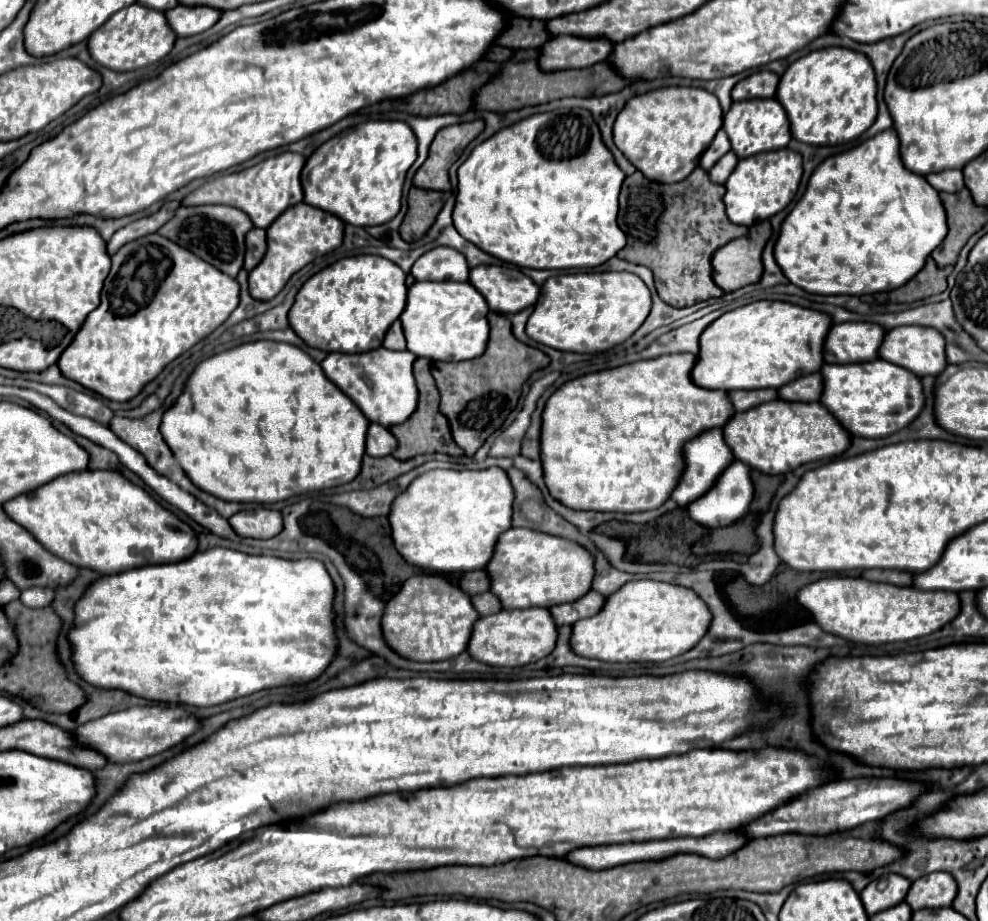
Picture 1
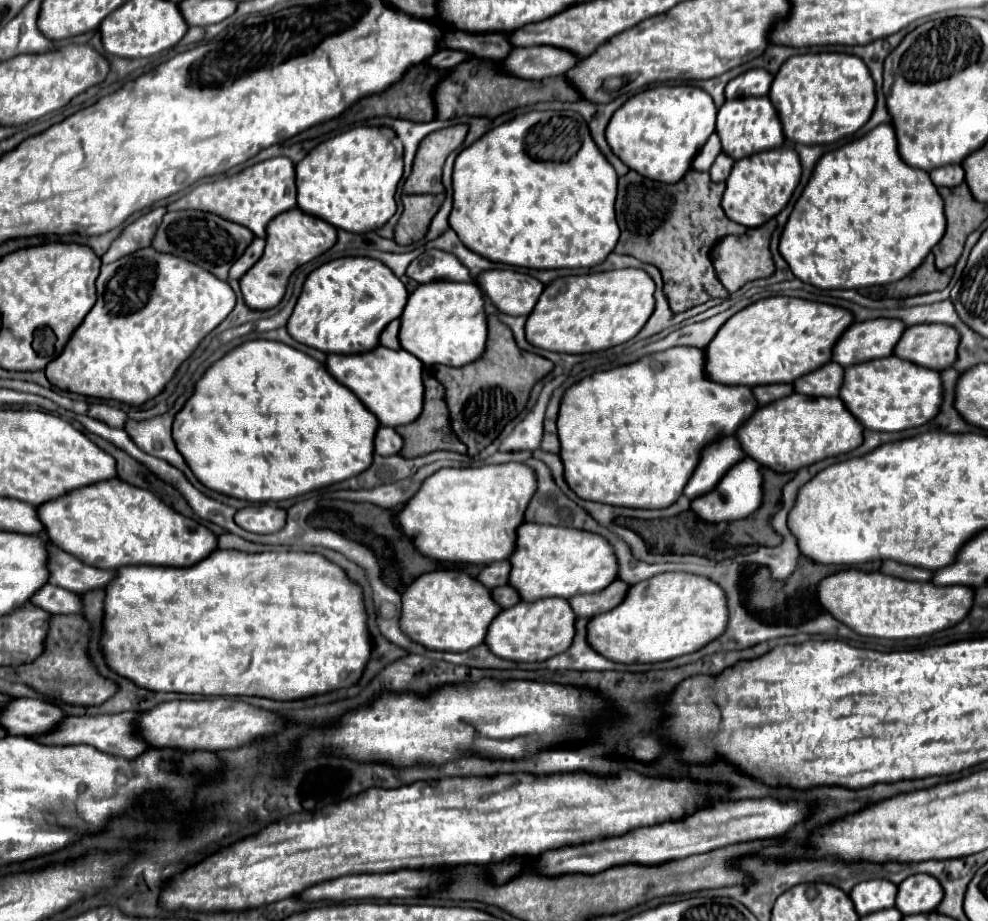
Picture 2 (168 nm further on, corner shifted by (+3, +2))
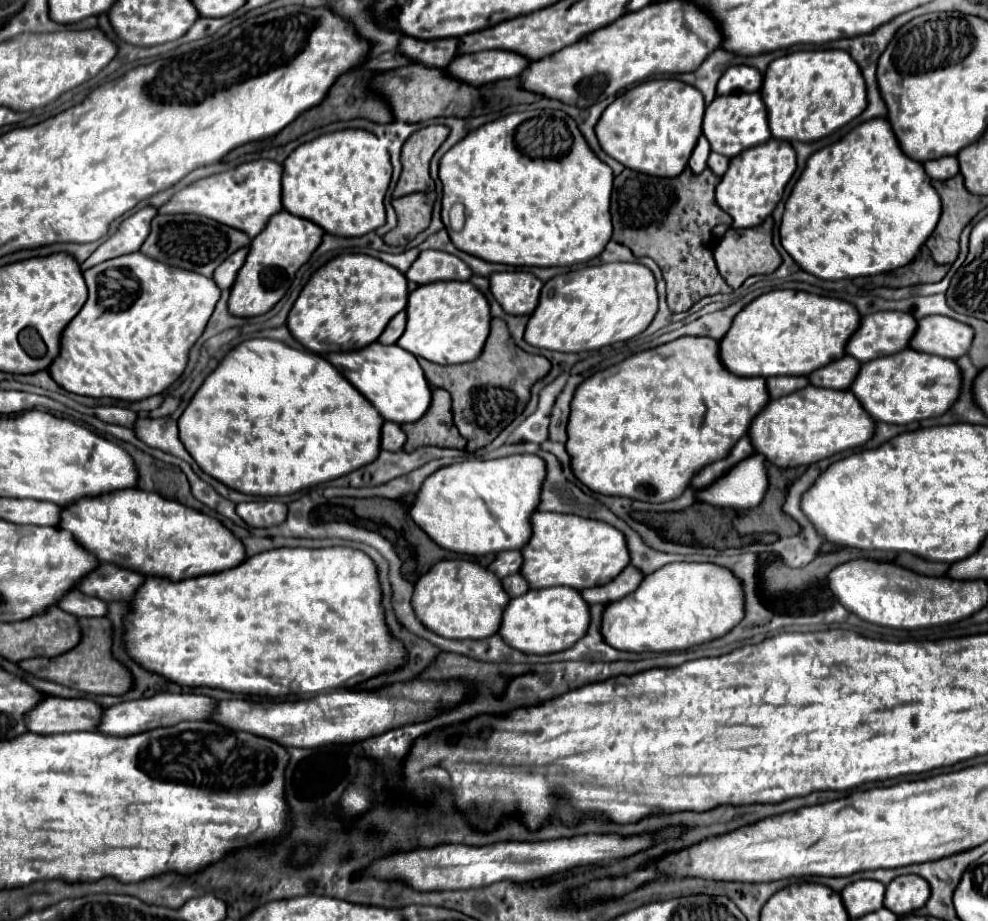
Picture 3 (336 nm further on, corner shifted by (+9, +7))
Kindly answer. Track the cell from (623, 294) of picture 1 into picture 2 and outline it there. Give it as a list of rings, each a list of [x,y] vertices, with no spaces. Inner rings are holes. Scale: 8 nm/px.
[[[623,268],[581,276],[563,276],[545,286],[535,310],[527,316],[527,342],[565,354],[607,350],[631,340],[649,320],[655,308],[655,284],[645,270]]]

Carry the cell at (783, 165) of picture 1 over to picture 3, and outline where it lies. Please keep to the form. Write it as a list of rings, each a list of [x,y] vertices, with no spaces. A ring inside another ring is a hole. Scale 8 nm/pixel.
[[[769,139],[767,143],[745,149],[737,157],[733,157],[727,173],[717,185],[717,203],[733,217],[733,227],[761,225],[781,201],[785,185],[793,177],[795,167],[795,149],[789,141],[777,139]]]

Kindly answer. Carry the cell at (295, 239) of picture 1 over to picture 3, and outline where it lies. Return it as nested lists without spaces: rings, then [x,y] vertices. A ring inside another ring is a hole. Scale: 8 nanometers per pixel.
[[[287,211],[275,213],[267,227],[251,241],[247,261],[241,267],[235,285],[229,295],[229,313],[235,317],[257,317],[275,307],[275,303],[289,289],[295,273],[303,263],[309,261],[313,251],[319,247],[323,229],[307,219],[295,217]]]

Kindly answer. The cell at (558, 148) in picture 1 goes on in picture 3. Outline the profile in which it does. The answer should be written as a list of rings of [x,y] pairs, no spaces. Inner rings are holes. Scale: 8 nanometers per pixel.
[[[535,109],[485,123],[441,157],[439,179],[443,183],[441,217],[453,245],[489,263],[511,267],[565,267],[597,257],[611,239],[609,197],[613,171],[589,149],[577,123],[563,111]],[[455,203],[465,205],[465,227],[459,233],[449,229],[449,209]]]

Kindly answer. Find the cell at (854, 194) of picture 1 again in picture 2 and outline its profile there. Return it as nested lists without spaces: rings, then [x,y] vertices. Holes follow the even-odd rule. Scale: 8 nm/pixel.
[[[881,124],[835,152],[827,152],[815,166],[803,194],[783,228],[779,252],[795,278],[817,288],[865,288],[891,284],[911,274],[929,250],[943,238],[943,200],[927,172],[907,166],[897,152],[891,124]]]

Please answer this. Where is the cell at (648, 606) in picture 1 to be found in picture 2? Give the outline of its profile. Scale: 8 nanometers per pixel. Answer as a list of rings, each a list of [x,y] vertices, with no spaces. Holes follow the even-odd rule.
[[[665,572],[629,586],[625,600],[587,624],[589,646],[607,660],[621,664],[663,662],[697,652],[707,642],[719,638],[727,624],[725,592],[709,578]]]

